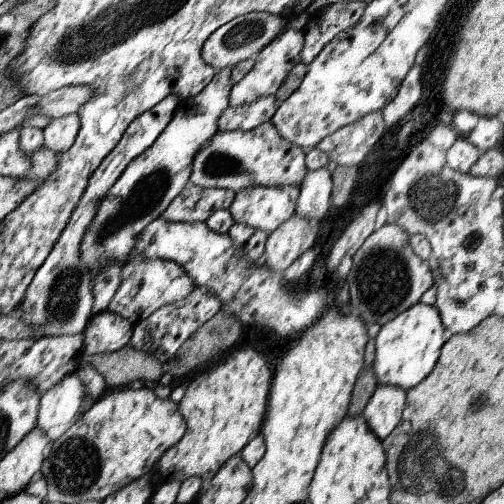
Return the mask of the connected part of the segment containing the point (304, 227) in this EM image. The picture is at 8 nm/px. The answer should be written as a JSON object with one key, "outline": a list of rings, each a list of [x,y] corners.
{"outline":[[[292,215],[269,234],[261,261],[270,270],[283,272],[316,242],[318,226],[316,220]]]}

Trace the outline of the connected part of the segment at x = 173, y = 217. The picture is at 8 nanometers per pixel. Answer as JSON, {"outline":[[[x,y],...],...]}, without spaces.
{"outline":[[[189,183],[172,199],[161,217],[175,223],[204,222],[214,211],[229,209],[234,197],[235,192],[230,189],[197,187]]]}

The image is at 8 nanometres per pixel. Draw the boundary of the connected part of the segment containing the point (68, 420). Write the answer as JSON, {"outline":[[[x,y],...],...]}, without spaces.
{"outline":[[[79,373],[67,374],[40,399],[37,426],[51,437],[64,434],[75,422],[86,389]]]}

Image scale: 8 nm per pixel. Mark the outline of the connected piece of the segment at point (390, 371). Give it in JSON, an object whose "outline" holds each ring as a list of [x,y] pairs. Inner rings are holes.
{"outline":[[[418,301],[383,324],[375,339],[376,352],[372,368],[378,384],[396,385],[407,392],[432,372],[447,336],[436,305]]]}

